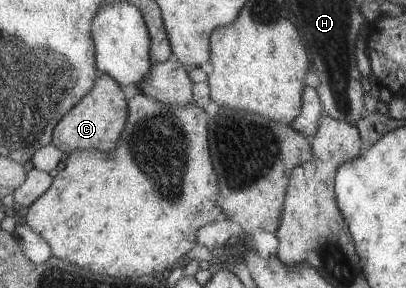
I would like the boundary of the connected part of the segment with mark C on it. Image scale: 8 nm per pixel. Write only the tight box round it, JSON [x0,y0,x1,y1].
[52,73,129,154]

